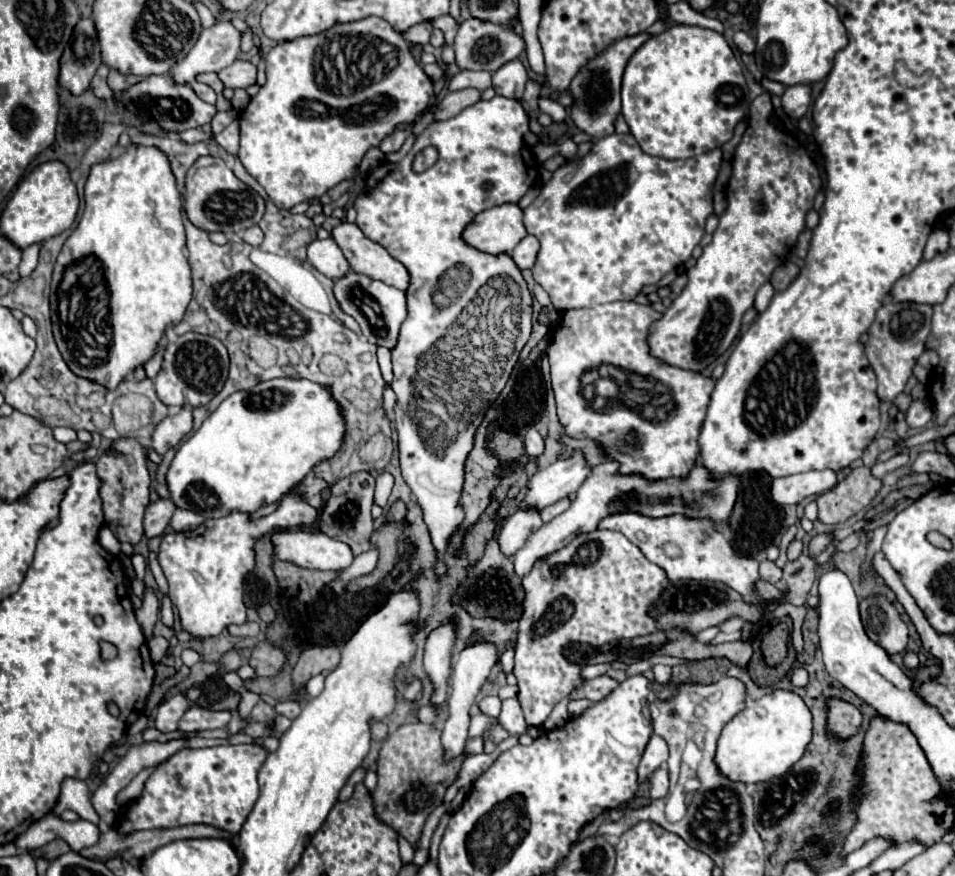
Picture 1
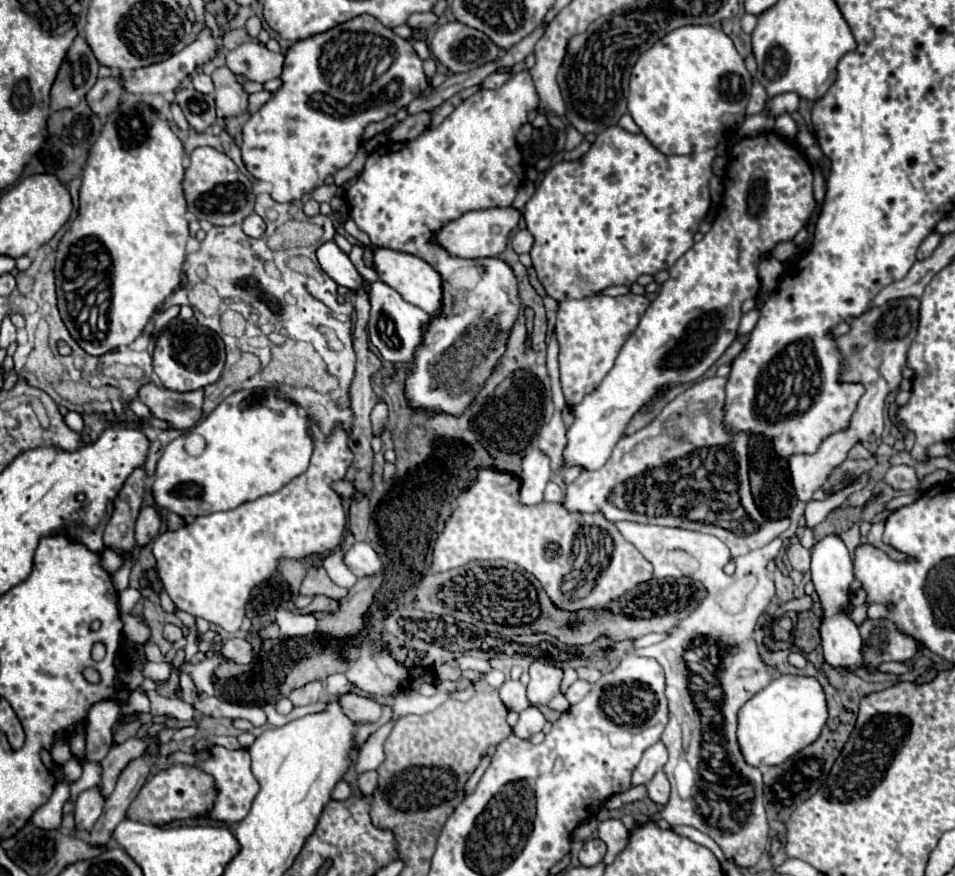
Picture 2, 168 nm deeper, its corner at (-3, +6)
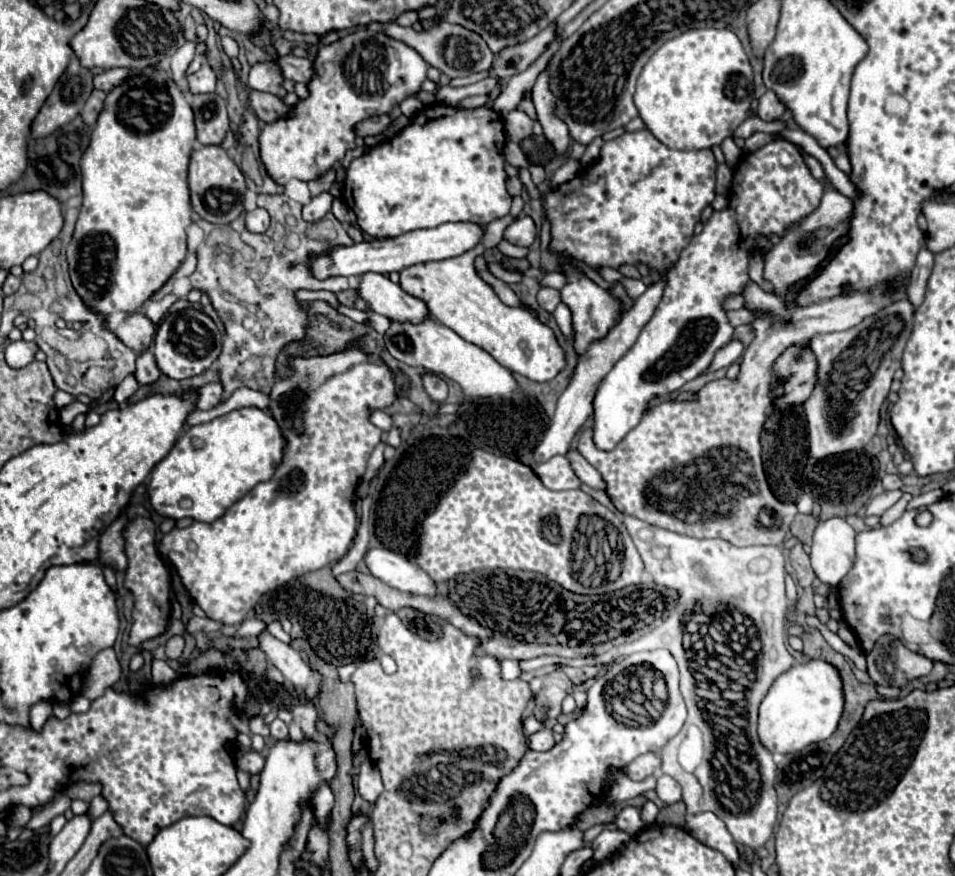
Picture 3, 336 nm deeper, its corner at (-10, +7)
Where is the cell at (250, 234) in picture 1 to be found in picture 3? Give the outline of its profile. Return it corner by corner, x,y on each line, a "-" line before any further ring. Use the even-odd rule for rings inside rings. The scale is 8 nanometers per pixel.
255,208
247,212
247,230
249,232
265,232
269,228
269,214
263,208

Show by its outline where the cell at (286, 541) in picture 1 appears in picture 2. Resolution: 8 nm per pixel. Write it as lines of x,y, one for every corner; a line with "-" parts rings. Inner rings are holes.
354,543
342,557
344,565
356,575
356,577
368,577
368,575
376,575
382,567
378,555
374,553
374,549
368,543

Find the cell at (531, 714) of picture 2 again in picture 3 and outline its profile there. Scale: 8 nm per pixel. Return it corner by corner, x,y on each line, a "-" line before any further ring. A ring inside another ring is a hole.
545,720
545,730
531,734
531,748
533,750
547,752
547,750
551,750
551,746
555,746
555,740
553,740
553,734
551,734
553,724
555,724
555,720

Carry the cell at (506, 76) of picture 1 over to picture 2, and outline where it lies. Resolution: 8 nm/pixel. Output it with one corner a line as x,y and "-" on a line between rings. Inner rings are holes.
504,71
504,73
492,73
492,75
486,77
486,81
482,83
482,87
484,87
484,89
496,89
497,87
502,87
510,77
512,77
510,71

